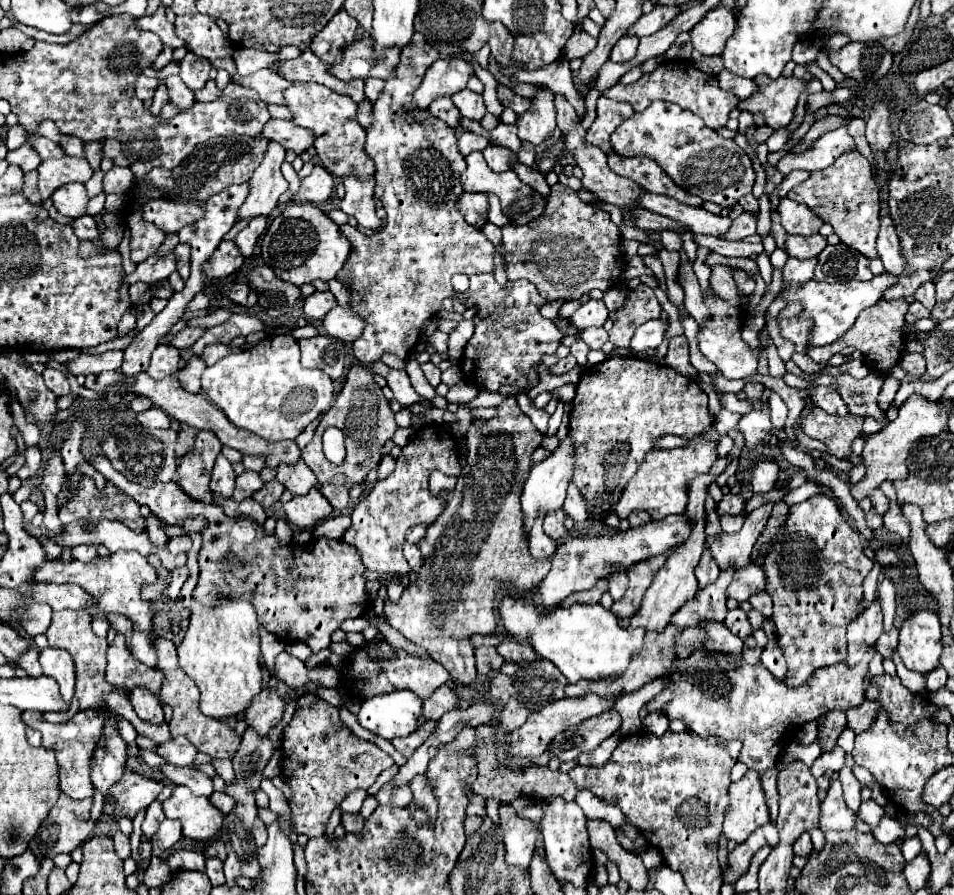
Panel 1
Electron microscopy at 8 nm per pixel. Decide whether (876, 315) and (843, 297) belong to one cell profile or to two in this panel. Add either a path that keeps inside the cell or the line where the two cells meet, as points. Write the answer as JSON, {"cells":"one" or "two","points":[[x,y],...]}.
{"cells":"two","points":[[847,331],[851,329],[851,326],[853,326],[863,310],[874,306],[879,300],[883,299]]}

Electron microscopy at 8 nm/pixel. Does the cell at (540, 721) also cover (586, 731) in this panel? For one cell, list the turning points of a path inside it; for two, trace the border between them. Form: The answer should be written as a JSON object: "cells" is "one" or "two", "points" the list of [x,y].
{"cells":"two","points":[[548,749],[549,744],[571,726],[578,726],[581,722],[600,716],[607,710],[612,709]]}

